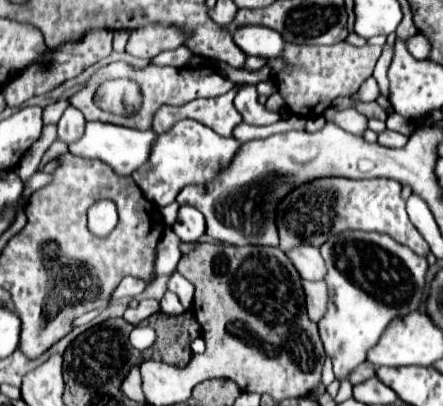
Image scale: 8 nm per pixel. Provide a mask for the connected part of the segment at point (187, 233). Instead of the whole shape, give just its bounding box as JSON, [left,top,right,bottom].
[173,206,205,242]

